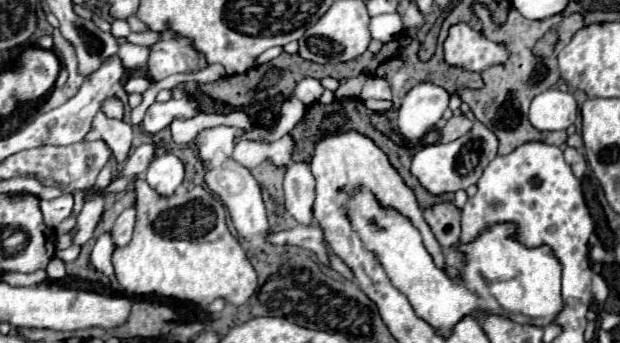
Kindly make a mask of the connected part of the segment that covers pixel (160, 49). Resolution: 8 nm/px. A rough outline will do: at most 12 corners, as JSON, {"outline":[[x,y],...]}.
{"outline":[[173,30],[151,44],[147,70],[155,80],[209,66],[191,40]]}

